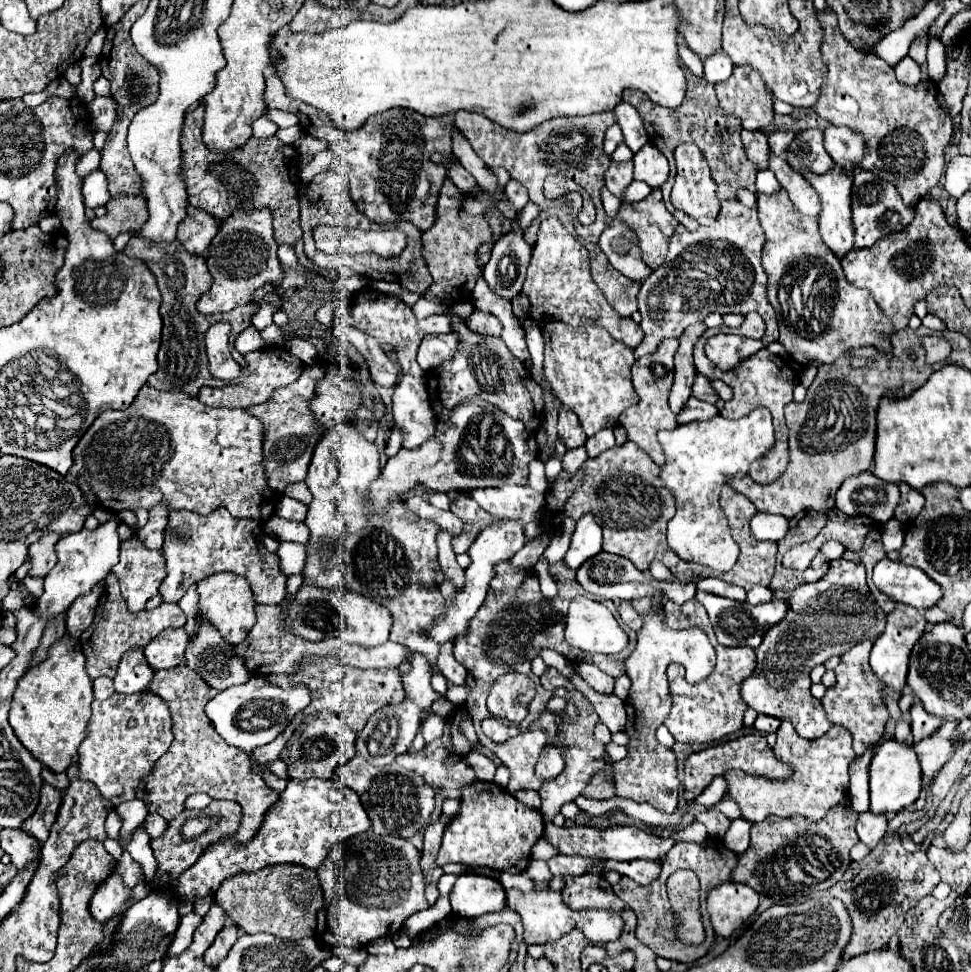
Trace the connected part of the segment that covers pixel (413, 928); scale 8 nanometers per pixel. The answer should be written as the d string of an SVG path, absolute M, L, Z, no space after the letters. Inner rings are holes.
M440 896L437 903L431 909L425 911L417 911L415 915L411 915L411 919L403 925L403 929L413 937L423 933L425 929L433 927L435 923L439 923L443 917L447 917L451 913L451 905L449 905L449 898Z

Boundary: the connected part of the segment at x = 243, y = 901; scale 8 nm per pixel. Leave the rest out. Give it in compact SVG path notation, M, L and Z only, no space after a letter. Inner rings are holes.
M271 865L255 873L239 873L225 879L215 891L215 901L223 905L229 919L245 933L275 933L283 939L313 937L323 891L317 873L301 865Z

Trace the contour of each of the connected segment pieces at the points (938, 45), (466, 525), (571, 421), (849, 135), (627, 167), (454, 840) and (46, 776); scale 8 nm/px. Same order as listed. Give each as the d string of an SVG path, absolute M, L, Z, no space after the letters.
M939 37L929 39L927 67L929 67L931 81L939 83L943 79L943 75L945 75L945 45L939 41Z
M459 492L455 495L455 501L451 503L450 510L463 521L461 535L451 539L451 547L455 553L467 553L471 543L479 537L479 531L491 527L497 523L487 511L483 511L467 493Z
M561 407L561 413L559 413L559 439L567 449L583 447L587 441L587 435L581 429L579 419L575 417L575 413L571 413L565 407Z
M829 125L825 129L825 149L833 157L835 165L845 171L855 171L859 169L859 161L865 151L865 139L849 127Z
M627 161L627 163L611 163L611 167L607 169L605 173L605 185L607 189L621 199L623 191L631 185L633 181L633 163Z
M477 781L461 789L461 811L445 827L443 845L437 865L463 863L467 867L491 867L497 871L523 873L529 865L531 847L543 833L541 813L519 803L503 787L487 781Z
M43 767L43 781L49 783L51 787L55 787L57 791L65 791L69 787L67 773L53 773L53 771L49 771L45 767Z

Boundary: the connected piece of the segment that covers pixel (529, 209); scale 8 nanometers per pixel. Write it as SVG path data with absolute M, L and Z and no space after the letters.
M527 203L523 209L521 209L521 213L519 213L519 221L517 221L517 227L519 229L527 229L527 225L537 217L541 213L541 209L539 207L535 207L533 203Z

